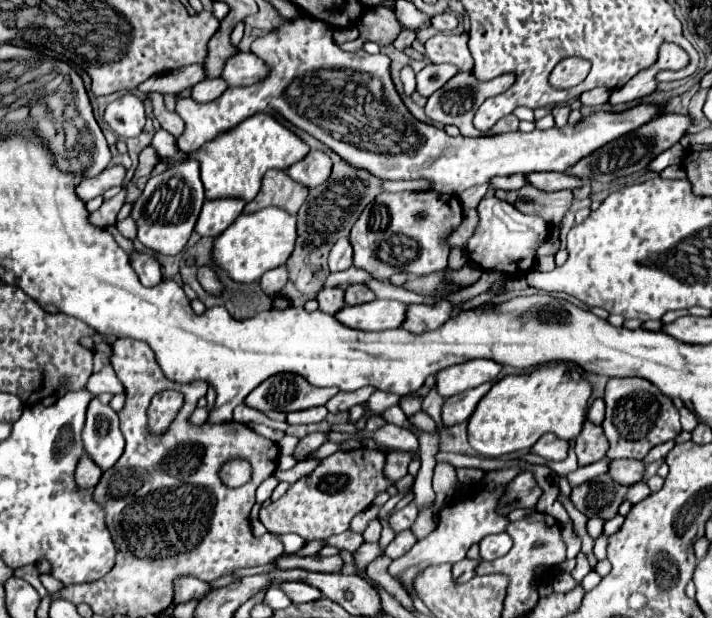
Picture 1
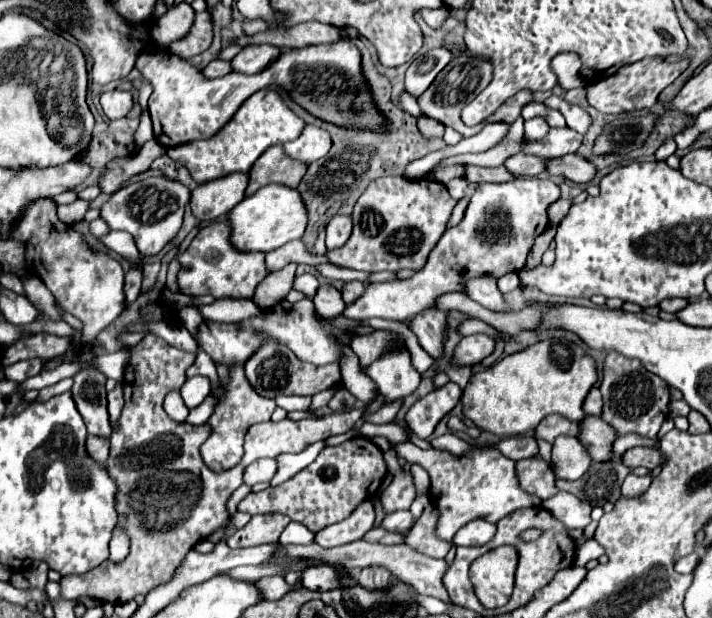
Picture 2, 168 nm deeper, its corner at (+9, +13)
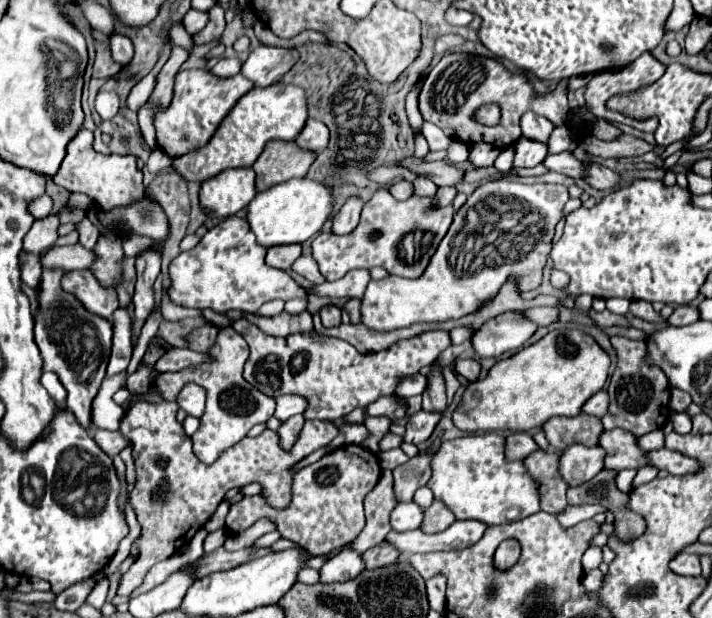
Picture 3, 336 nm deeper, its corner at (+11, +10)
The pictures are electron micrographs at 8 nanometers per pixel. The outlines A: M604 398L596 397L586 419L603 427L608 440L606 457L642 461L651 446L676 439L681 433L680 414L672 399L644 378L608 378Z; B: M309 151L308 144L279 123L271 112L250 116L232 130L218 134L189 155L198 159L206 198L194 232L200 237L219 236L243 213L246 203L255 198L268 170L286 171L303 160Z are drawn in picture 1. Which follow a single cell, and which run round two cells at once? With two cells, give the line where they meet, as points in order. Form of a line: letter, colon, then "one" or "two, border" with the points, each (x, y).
A: two, border (604, 398), (605, 412), (600, 425)
B: two, border (206, 200), (226, 197), (239, 198), (246, 202)

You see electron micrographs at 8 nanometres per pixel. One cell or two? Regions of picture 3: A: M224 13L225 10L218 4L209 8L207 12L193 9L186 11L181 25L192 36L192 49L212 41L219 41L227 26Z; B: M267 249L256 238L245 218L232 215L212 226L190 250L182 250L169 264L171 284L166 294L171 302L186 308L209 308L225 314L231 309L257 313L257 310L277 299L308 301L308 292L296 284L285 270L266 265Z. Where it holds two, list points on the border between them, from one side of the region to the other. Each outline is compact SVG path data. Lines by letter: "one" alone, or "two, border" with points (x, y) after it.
A: two, border (207, 12), (207, 21), (203, 28), (190, 34)
B: one

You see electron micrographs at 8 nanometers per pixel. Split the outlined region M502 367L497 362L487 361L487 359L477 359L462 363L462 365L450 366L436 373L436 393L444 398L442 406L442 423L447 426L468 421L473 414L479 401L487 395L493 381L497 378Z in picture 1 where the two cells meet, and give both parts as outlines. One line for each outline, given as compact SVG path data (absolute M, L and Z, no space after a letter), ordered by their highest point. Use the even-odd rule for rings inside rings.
M477 359L462 363L462 365L450 366L436 373L437 382L434 388L436 393L445 400L480 384L493 382L501 370L500 364L487 361L487 359Z
M493 382L480 384L471 390L445 399L442 406L442 423L447 426L468 421L479 401L487 395Z

